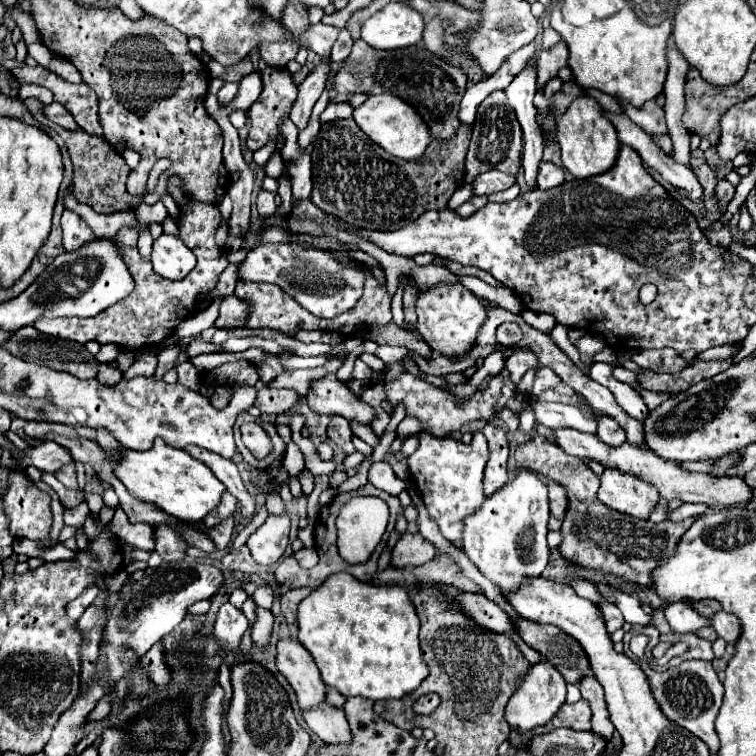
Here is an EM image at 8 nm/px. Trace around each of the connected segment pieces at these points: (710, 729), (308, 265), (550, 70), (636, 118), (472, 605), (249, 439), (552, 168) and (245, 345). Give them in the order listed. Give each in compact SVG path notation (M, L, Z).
M684 661L678 667L670 667L670 671L666 671L666 673L658 673L652 669L646 669L644 673L648 675L652 693L654 693L656 701L660 703L664 715L670 721L678 723L680 727L694 733L696 737L700 737L708 745L710 753L718 753L720 741L718 741L718 735L714 731L714 719L716 719L720 705L722 705L724 687L720 685L712 663L710 661L704 661L704 663Z
M262 245L248 253L240 265L242 281L268 281L280 285L306 311L316 317L332 319L356 305L364 293L364 271L354 261L340 261L332 251L302 245Z
M560 41L558 45L550 47L550 49L542 49L536 57L538 63L538 87L544 89L544 85L558 75L558 69L562 69L566 65L568 59L568 47L564 41Z
M648 101L648 105L644 105L642 109L634 109L632 105L624 105L622 109L648 135L666 135L668 133L666 121L664 121L664 111L654 101Z
M456 593L454 597L464 607L466 615L470 619L474 619L478 625L482 625L494 633L512 631L512 619L496 603L486 599L484 593Z
M245 423L240 427L240 430L243 443L258 460L264 459L271 453L272 442L260 424Z
M542 161L538 181L540 181L540 189L542 191L558 187L564 181L564 171L562 171L562 167L558 167L558 165L550 163L550 161Z
M230 338L228 339L228 343L224 343L224 352L242 352L253 347L249 338Z

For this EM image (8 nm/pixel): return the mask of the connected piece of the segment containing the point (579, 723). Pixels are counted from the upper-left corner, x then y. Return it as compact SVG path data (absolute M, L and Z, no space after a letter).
M580 699L578 703L574 705L560 705L556 717L550 721L550 725L544 725L544 727L538 727L534 729L534 733L548 733L552 729L558 729L558 727L570 727L570 729L576 729L576 731L590 731L590 705L586 699Z

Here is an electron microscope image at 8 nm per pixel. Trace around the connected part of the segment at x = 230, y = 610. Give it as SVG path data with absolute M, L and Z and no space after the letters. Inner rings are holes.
M224 603L216 613L216 625L214 625L214 639L224 651L236 653L240 639L244 631L248 629L248 619L240 609L236 609L232 603Z

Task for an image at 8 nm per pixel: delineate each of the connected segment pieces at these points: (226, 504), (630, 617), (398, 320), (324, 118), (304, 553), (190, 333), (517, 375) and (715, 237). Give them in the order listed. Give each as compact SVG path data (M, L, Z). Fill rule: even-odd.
M224 491L224 497L220 499L220 505L214 509L214 513L208 513L208 517L204 517L204 523L208 527L214 527L216 523L220 523L222 519L234 515L234 509L236 509L236 497L232 497L228 491Z
M612 589L612 591L616 595L616 607L622 611L626 623L632 623L632 625L648 625L650 623L650 617L642 611L638 597L626 595L618 589Z
M402 275L399 277L399 286L398 290L396 291L395 295L392 298L391 302L391 310L392 310L392 316L393 321L400 327L404 327L404 306L402 301L402 295L403 295L403 286L406 282L407 277Z
M330 103L322 115L320 115L320 121L322 123L328 123L328 121L334 121L334 119L340 119L340 117L350 117L352 115L352 107L346 105L346 103Z
M302 547L300 551L294 551L292 557L298 561L300 567L308 569L308 567L314 567L316 561L318 561L318 553L314 549L308 549L308 547Z
M218 296L213 304L204 311L184 319L176 328L175 334L180 337L194 337L205 329L211 327L219 316L219 306L223 296Z
M514 351L510 357L504 359L504 369L510 375L510 385L516 387L522 379L522 375L532 369L532 355L524 351Z
M726 223L720 231L708 231L708 241L710 241L712 245L730 247L730 243L732 243L732 229L730 229L730 223Z

